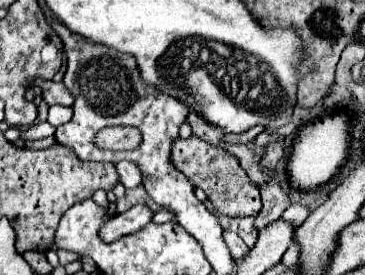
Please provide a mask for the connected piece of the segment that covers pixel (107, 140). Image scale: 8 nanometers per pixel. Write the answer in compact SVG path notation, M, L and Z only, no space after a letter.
M107 126L95 134L93 142L105 150L135 150L141 134L133 126Z

